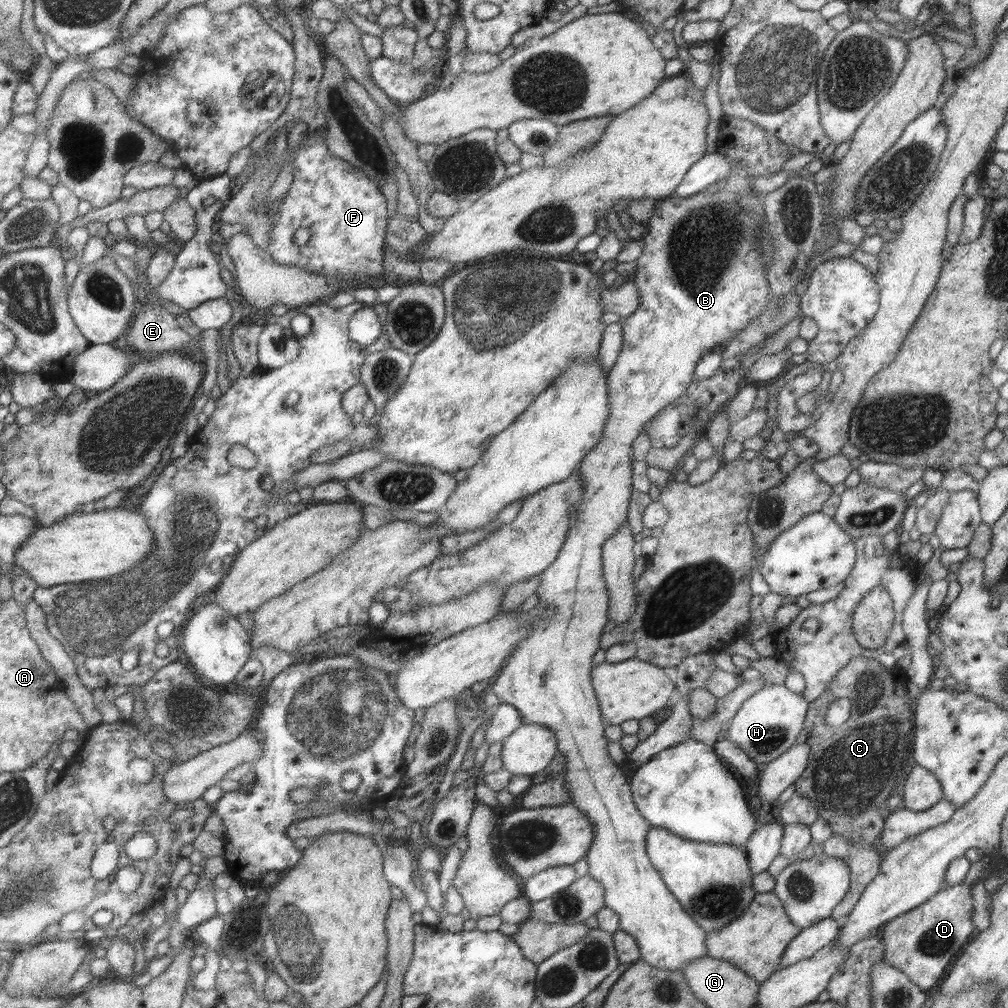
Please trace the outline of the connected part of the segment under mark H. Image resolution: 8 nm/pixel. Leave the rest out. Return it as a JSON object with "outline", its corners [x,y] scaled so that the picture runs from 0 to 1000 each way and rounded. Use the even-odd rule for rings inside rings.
{"outline":[[[778,679],[757,681],[735,697],[723,715],[722,727],[718,731],[731,738],[756,761],[789,737],[797,722],[802,698],[794,688],[787,688]]]}

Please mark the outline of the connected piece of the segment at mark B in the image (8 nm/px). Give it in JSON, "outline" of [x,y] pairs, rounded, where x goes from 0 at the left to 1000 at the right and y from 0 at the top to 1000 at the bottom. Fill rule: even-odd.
{"outline":[[[717,113],[714,116],[712,124],[710,150],[713,153],[716,153],[721,159],[724,159],[724,161],[732,161],[732,166],[715,179],[711,178],[711,181],[703,183],[701,187],[695,188],[695,190],[691,190],[688,194],[666,194],[650,198],[646,214],[641,219],[636,220],[636,222],[641,223],[641,231],[636,236],[638,238],[638,245],[634,255],[631,257],[631,271],[627,275],[635,292],[634,304],[629,308],[629,310],[617,317],[617,344],[615,345],[608,365],[606,365],[606,367],[601,371],[604,413],[602,413],[602,417],[600,417],[600,425],[598,425],[598,429],[595,431],[594,438],[590,440],[590,443],[585,448],[582,448],[582,452],[578,454],[578,457],[573,462],[579,485],[577,492],[575,492],[575,499],[571,502],[570,519],[568,522],[564,522],[563,533],[559,537],[551,556],[536,569],[536,578],[531,588],[535,591],[535,598],[539,597],[539,599],[543,601],[542,608],[538,608],[537,610],[528,613],[528,625],[526,625],[518,637],[512,641],[512,644],[508,647],[507,652],[504,652],[502,658],[497,663],[497,666],[495,666],[486,676],[486,686],[491,688],[497,697],[510,700],[512,706],[515,707],[518,717],[534,718],[535,720],[546,722],[546,725],[550,728],[552,734],[552,748],[556,748],[560,752],[560,762],[558,765],[559,782],[563,785],[565,797],[570,800],[574,806],[577,806],[577,808],[580,809],[580,812],[587,819],[587,832],[584,841],[579,847],[579,850],[582,851],[582,868],[598,880],[599,899],[606,902],[606,904],[610,905],[610,908],[612,908],[614,922],[618,923],[618,925],[630,933],[630,937],[632,937],[632,940],[635,944],[635,950],[642,954],[642,956],[645,956],[650,961],[661,960],[662,962],[676,964],[677,960],[685,952],[688,952],[689,949],[701,947],[701,941],[699,941],[700,926],[693,921],[690,915],[684,910],[678,902],[676,902],[674,895],[668,891],[666,885],[664,885],[660,880],[658,873],[656,873],[654,867],[650,862],[648,862],[648,858],[646,858],[646,855],[644,854],[639,835],[642,822],[646,819],[636,810],[636,807],[631,803],[631,800],[627,795],[625,778],[623,777],[622,771],[620,771],[619,763],[611,760],[604,749],[602,749],[603,735],[598,731],[598,723],[600,720],[596,718],[593,694],[590,690],[588,682],[586,681],[585,667],[588,665],[588,662],[586,661],[588,649],[590,649],[590,646],[595,643],[594,632],[597,628],[597,623],[603,616],[604,592],[597,570],[596,543],[598,538],[600,538],[602,534],[608,532],[610,528],[612,528],[612,524],[614,524],[618,518],[622,517],[624,489],[628,486],[626,478],[628,464],[626,443],[628,436],[637,429],[638,423],[641,420],[646,418],[658,405],[661,405],[666,401],[666,399],[669,399],[674,395],[674,393],[676,393],[676,391],[682,386],[682,383],[688,377],[688,365],[691,358],[700,351],[700,349],[707,347],[707,345],[711,345],[711,343],[716,345],[722,337],[725,337],[727,333],[731,333],[741,323],[741,320],[746,315],[749,315],[752,312],[757,310],[762,298],[764,298],[765,290],[763,283],[761,282],[762,278],[760,277],[760,268],[758,267],[758,262],[754,257],[754,250],[752,249],[752,232],[754,232],[754,226],[752,224],[756,224],[756,222],[760,220],[760,217],[758,216],[758,208],[755,202],[756,193],[748,191],[743,187],[743,180],[745,180],[747,175],[761,176],[773,171],[775,165],[779,163],[779,160],[783,159],[786,155],[783,150],[784,144],[775,141],[775,139],[773,139],[769,134],[762,132],[758,127],[753,127],[753,124],[749,123],[747,120],[737,119],[730,115]]]}

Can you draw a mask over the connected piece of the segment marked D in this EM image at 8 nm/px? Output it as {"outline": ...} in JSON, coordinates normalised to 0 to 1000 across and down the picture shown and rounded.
{"outline":[[[954,875],[938,880],[914,899],[881,913],[874,923],[875,952],[893,962],[916,983],[930,979],[941,956],[969,926],[963,913],[966,903],[963,881],[957,880]]]}

